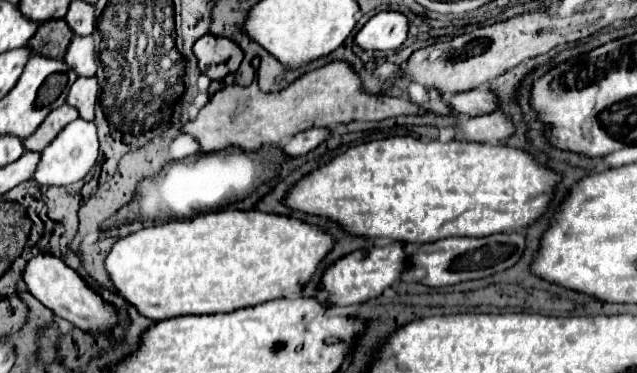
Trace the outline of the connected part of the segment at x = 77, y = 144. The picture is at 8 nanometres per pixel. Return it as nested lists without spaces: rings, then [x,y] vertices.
[[[83,118],[73,120],[63,128],[63,132],[57,134],[57,138],[41,152],[41,164],[37,166],[35,180],[43,186],[67,186],[77,180],[81,180],[91,166],[95,164],[99,156],[99,138],[97,138],[97,126],[95,122],[87,122]]]

